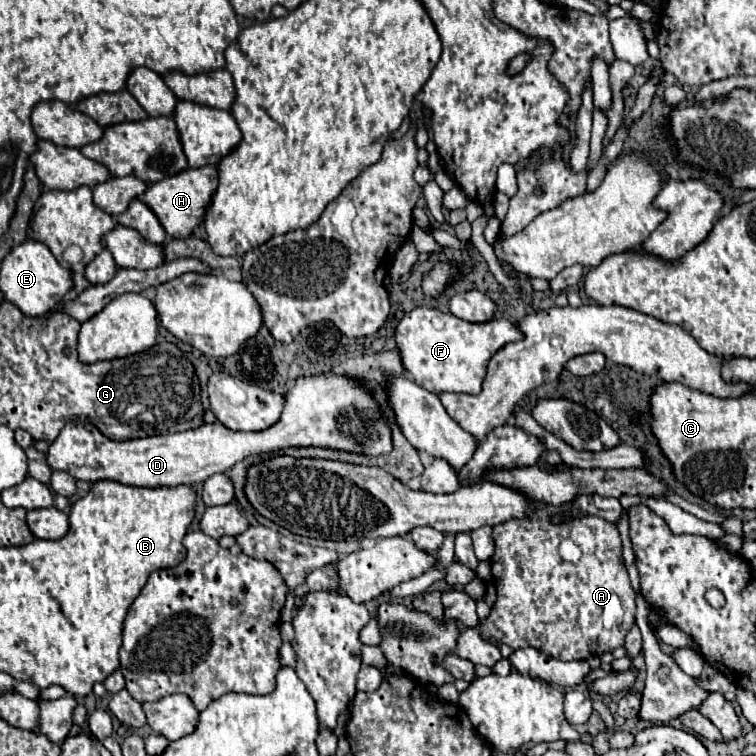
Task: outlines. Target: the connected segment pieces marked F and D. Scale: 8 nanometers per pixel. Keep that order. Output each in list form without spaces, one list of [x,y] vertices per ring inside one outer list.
[[[420,306],[404,314],[394,332],[394,340],[406,372],[410,372],[418,386],[434,394],[478,394],[486,376],[486,364],[490,356],[498,352],[504,344],[518,338],[522,338],[522,334],[518,332],[516,324],[510,324],[508,320],[496,318],[490,324],[470,324],[428,306]]]
[[[320,374],[300,378],[296,382],[296,386],[286,394],[286,406],[280,420],[264,432],[234,432],[216,422],[178,434],[116,442],[106,438],[92,424],[70,422],[50,444],[46,462],[52,470],[64,470],[86,482],[116,480],[128,486],[172,488],[180,484],[190,486],[204,482],[212,474],[232,468],[238,460],[244,460],[250,454],[268,454],[290,446],[326,446],[378,456],[392,450],[392,438],[390,428],[370,392],[344,376]]]

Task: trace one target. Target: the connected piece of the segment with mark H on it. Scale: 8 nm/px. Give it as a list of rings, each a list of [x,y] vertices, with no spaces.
[[[200,166],[200,168],[186,168],[174,176],[168,176],[160,182],[148,184],[146,192],[138,196],[160,220],[162,228],[170,238],[186,238],[200,226],[202,216],[206,212],[206,204],[210,204],[210,196],[218,186],[218,170],[216,166]]]

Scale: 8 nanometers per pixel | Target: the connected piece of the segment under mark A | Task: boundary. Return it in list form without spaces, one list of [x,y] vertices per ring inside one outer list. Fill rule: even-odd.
[[[534,504],[534,512],[528,518],[508,520],[494,526],[496,552],[490,558],[490,564],[498,598],[490,616],[482,622],[482,638],[492,644],[504,642],[512,650],[532,646],[558,660],[588,660],[590,656],[600,656],[624,646],[624,636],[634,626],[636,594],[622,562],[622,544],[616,526],[598,516],[578,516],[578,520],[560,526],[550,524],[550,516],[562,510],[562,506],[554,508],[546,504]],[[562,538],[572,538],[580,546],[584,556],[578,564],[562,562],[558,556],[558,544]]]

